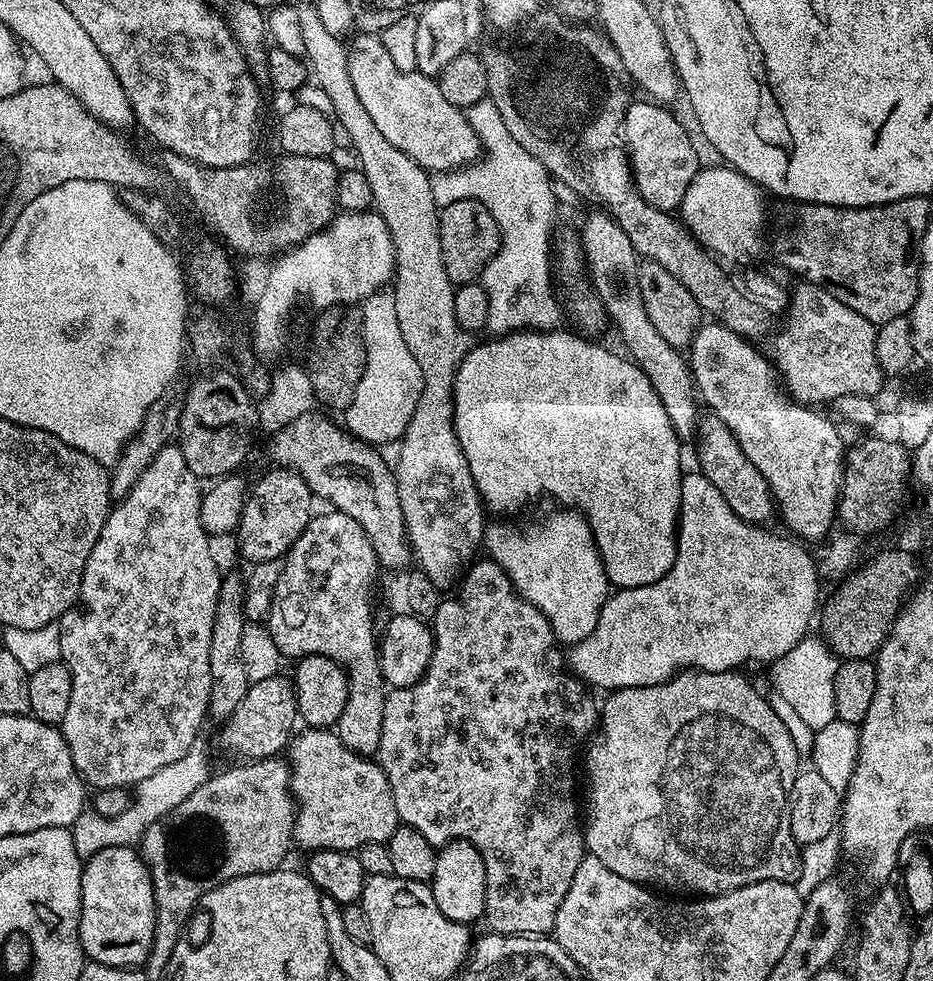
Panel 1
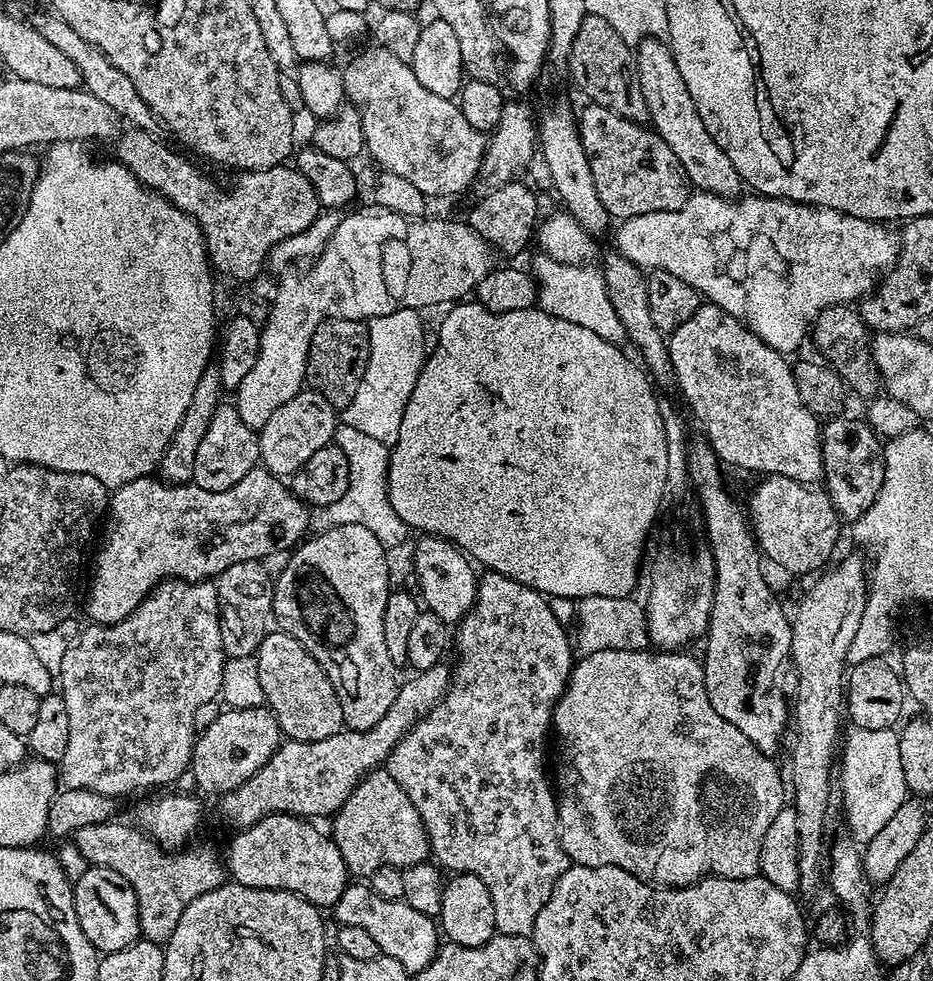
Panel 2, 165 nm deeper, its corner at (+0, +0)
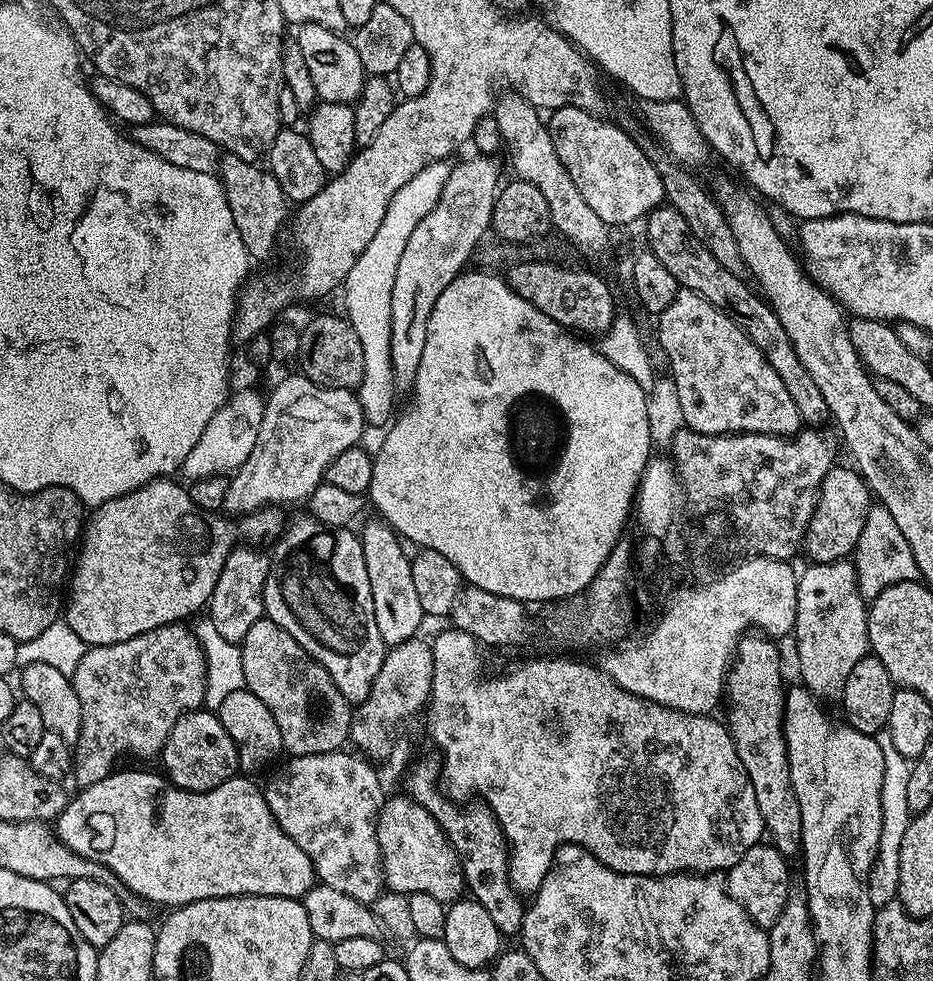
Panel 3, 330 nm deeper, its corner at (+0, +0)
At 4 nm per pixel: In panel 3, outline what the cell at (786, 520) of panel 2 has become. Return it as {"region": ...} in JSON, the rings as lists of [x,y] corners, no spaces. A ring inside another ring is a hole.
{"region":[[[832,467],[826,474],[820,488],[820,500],[804,535],[803,551],[808,551],[808,560],[821,564],[851,557],[856,551],[856,543],[862,534],[866,514],[873,507],[874,497],[868,490],[868,483],[855,467]]]}

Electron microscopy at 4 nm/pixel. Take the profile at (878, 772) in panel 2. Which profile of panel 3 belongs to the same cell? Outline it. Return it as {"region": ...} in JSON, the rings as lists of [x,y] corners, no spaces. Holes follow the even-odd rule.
{"region":[[[886,728],[877,732],[875,738],[879,744],[879,749],[882,750],[884,760],[883,794],[880,796],[883,804],[883,832],[880,835],[880,846],[876,854],[876,860],[872,863],[871,872],[868,875],[868,893],[870,894],[871,904],[880,907],[888,905],[889,902],[897,899],[902,839],[909,828],[912,813],[906,797],[910,772],[909,761],[907,757],[902,756],[895,749],[894,742],[891,741]]]}

